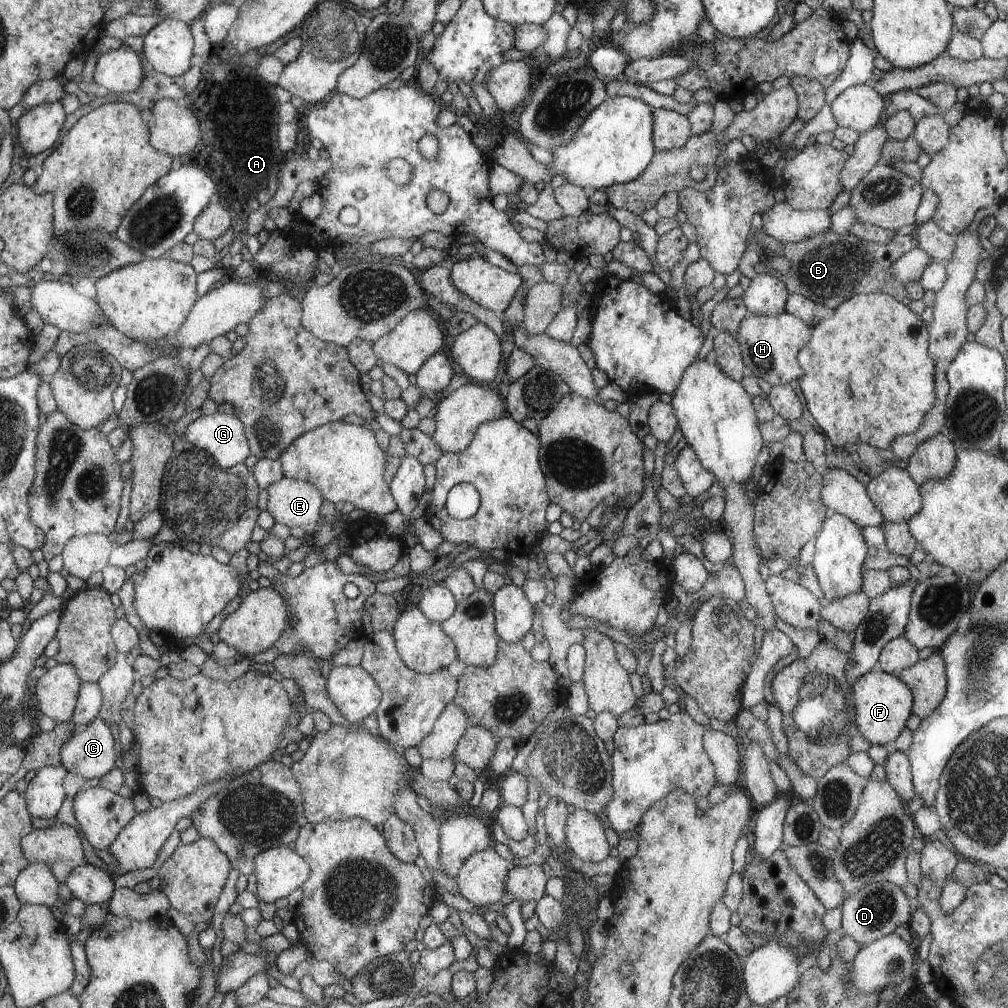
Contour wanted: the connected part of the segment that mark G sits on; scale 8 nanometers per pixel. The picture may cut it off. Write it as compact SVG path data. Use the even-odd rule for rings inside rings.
M216 411L192 421L183 434L186 441L213 455L218 466L226 470L244 463L248 454L253 454L244 436L244 426L236 415Z

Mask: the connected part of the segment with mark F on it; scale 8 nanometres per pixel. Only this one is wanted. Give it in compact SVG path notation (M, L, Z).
M872 670L864 676L857 678L852 684L854 710L857 711L856 726L870 744L879 744L891 748L893 742L900 736L900 732L906 726L906 720L912 714L912 705L914 704L913 694L896 676Z

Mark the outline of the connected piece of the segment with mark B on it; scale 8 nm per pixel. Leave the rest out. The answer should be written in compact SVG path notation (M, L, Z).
M830 230L814 234L803 242L780 243L762 231L754 234L753 241L742 258L741 273L752 281L754 276L766 272L766 254L775 254L790 262L790 270L786 276L782 276L786 278L785 286L790 286L790 292L804 296L816 305L836 309L842 302L861 293L883 293L902 301L907 296L905 285L890 274L890 268L898 258L918 248L917 236L900 234L899 231L895 232L892 242L887 244L872 243L861 240L856 235L837 234Z

